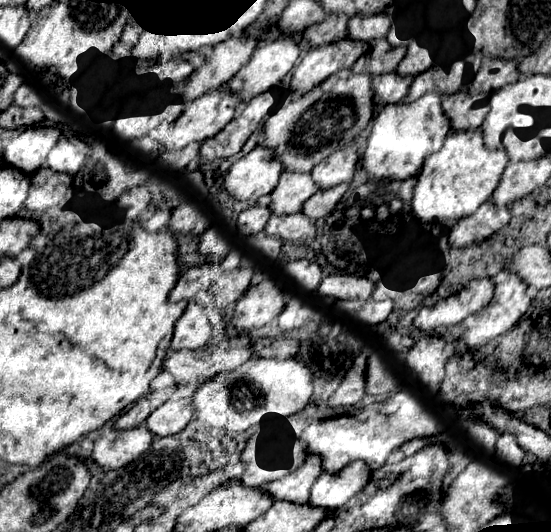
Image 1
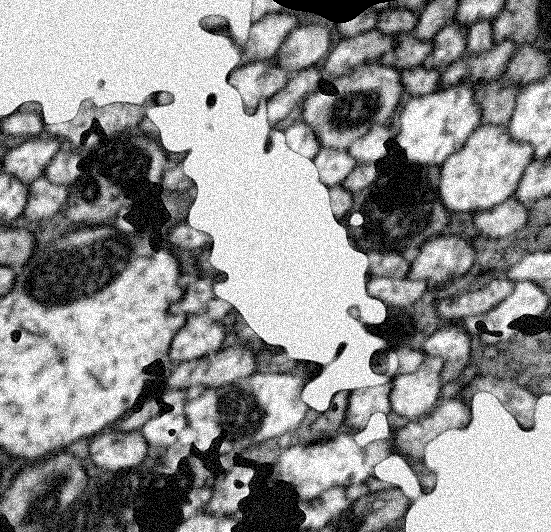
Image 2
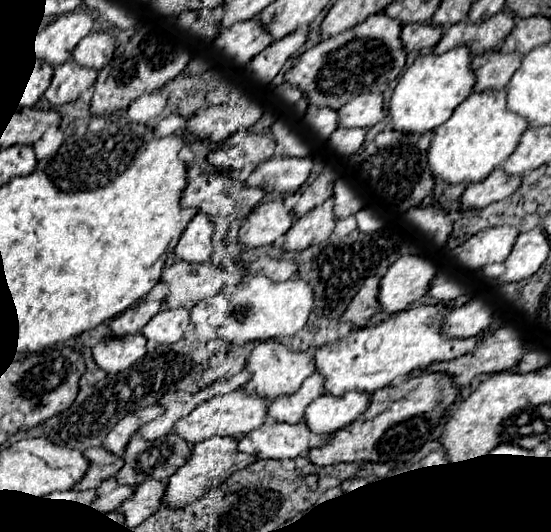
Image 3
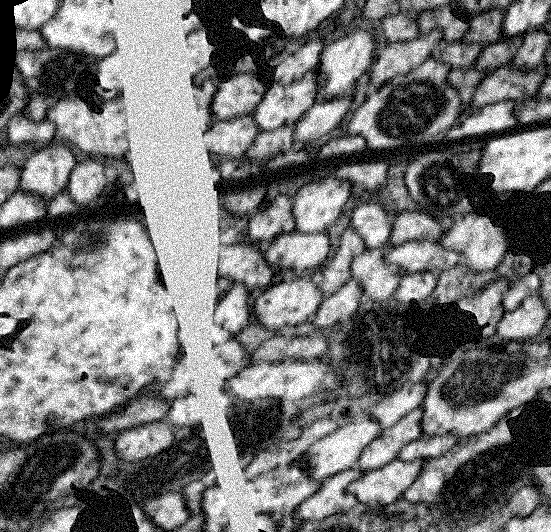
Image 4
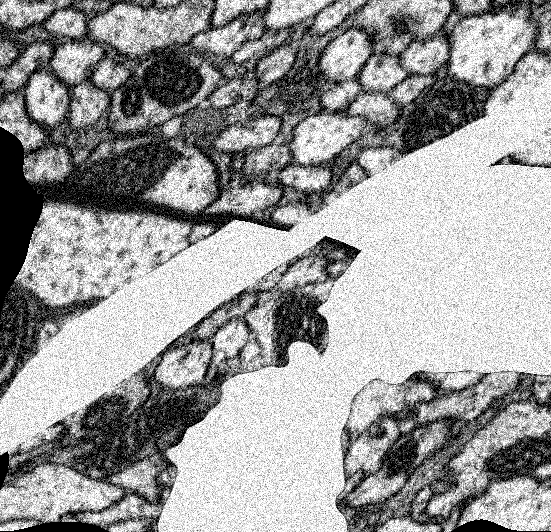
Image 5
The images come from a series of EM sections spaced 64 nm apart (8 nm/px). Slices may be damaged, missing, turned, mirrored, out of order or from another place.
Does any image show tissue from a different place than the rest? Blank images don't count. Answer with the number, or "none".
none

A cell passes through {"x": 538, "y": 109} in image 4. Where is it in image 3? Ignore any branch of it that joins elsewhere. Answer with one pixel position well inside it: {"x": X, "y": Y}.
{"x": 494, "y": 71}

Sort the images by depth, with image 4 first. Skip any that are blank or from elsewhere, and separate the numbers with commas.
4, 3, 1, 2, 5

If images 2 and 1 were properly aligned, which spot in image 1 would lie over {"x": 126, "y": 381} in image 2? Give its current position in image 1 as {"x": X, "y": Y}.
{"x": 132, "y": 369}

